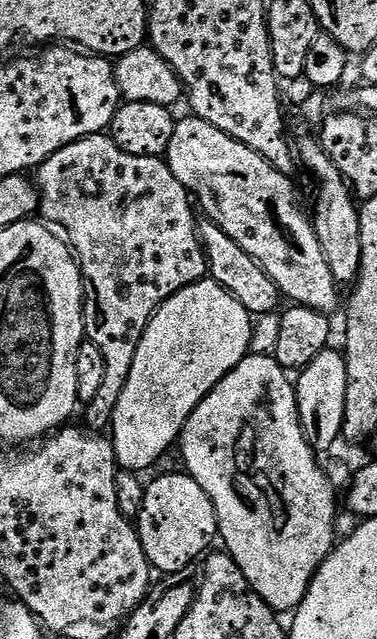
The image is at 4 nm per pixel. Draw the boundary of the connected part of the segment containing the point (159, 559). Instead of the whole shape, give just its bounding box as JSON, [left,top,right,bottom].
[137,475,219,575]

